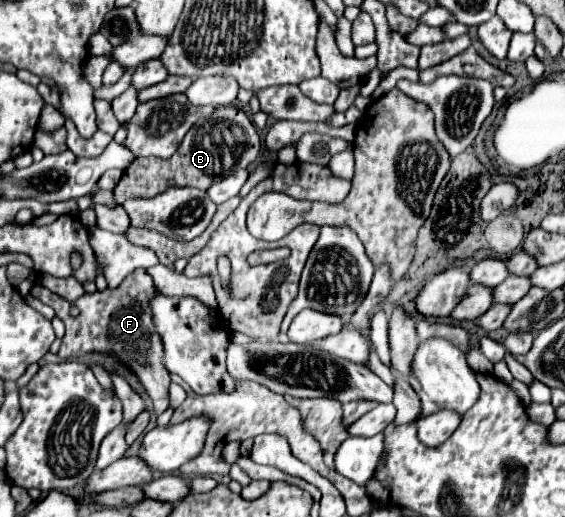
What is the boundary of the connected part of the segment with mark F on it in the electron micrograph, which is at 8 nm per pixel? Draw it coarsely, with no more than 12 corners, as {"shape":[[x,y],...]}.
{"shape":[[152,278],[70,302],[34,284],[66,326],[62,360],[116,354],[162,414],[170,374],[150,320]]}

